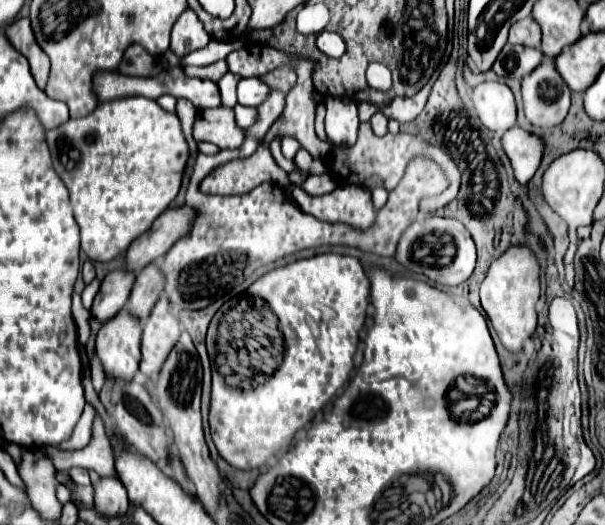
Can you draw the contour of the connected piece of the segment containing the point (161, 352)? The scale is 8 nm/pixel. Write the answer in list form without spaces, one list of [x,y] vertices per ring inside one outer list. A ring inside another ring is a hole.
[[[160,296],[156,302],[152,314],[148,316],[144,328],[142,328],[142,362],[140,362],[140,372],[146,376],[156,376],[176,344],[180,336],[180,324],[174,314],[168,310],[168,300]]]

